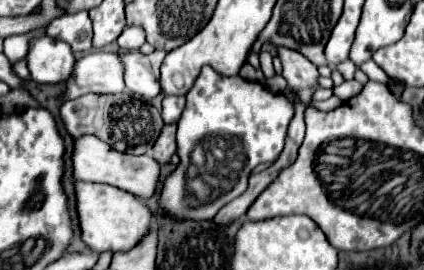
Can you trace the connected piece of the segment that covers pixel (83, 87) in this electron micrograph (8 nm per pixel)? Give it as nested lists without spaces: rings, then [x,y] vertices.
[[[91,52],[77,60],[75,74],[69,76],[61,100],[73,100],[81,94],[117,94],[125,90],[121,80],[121,60],[117,54],[109,52]]]

